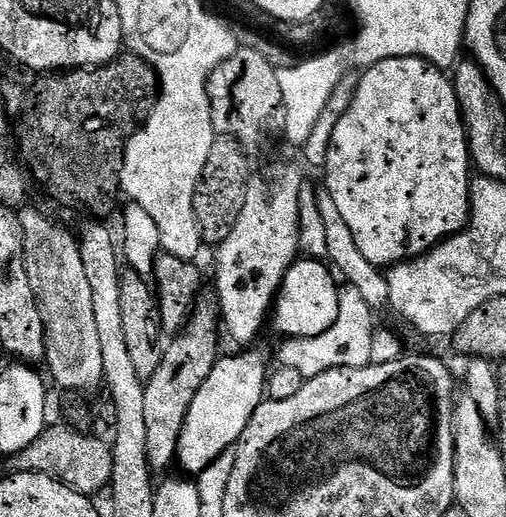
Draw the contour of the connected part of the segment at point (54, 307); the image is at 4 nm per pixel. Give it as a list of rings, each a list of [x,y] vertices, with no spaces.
[[[23,208],[20,213],[24,227],[24,267],[28,283],[32,283],[32,295],[36,295],[40,319],[44,319],[44,365],[50,368],[49,380],[54,380],[59,390],[90,395],[93,389],[103,388],[104,358],[100,352],[100,338],[92,312],[92,291],[84,262],[80,259],[80,247],[73,232],[70,234],[40,210],[30,208]]]

